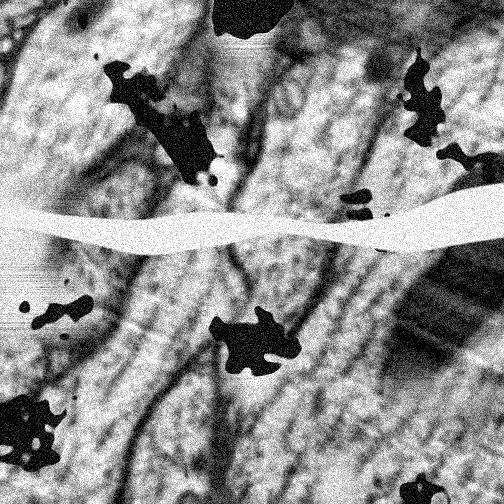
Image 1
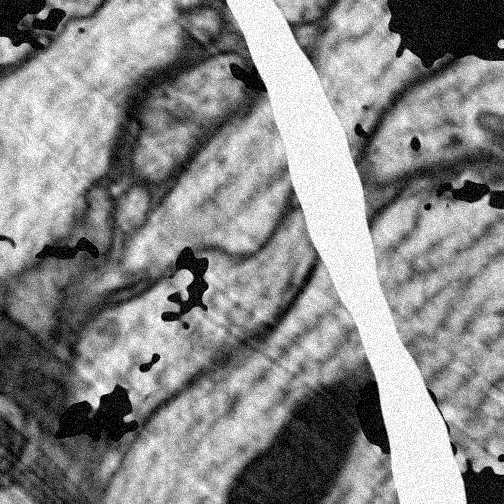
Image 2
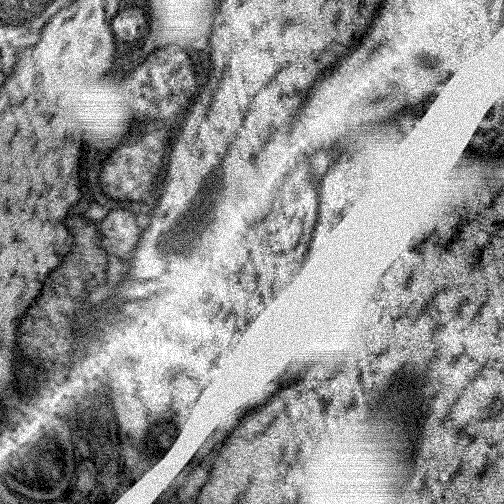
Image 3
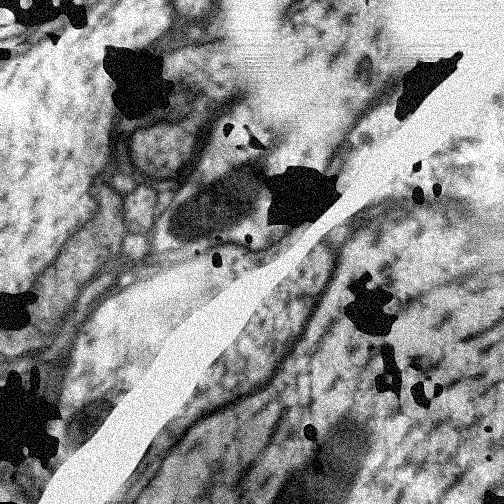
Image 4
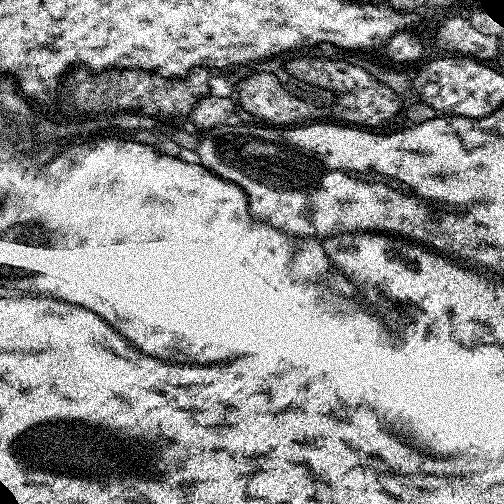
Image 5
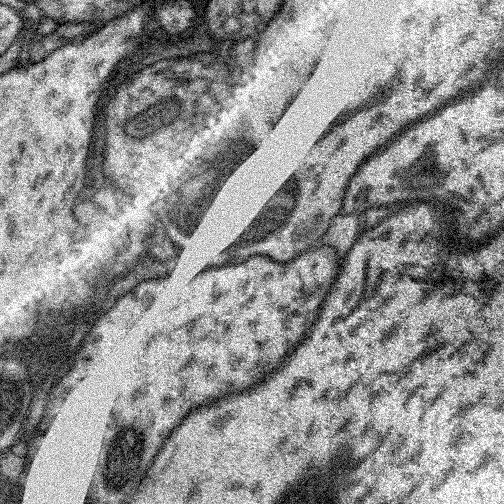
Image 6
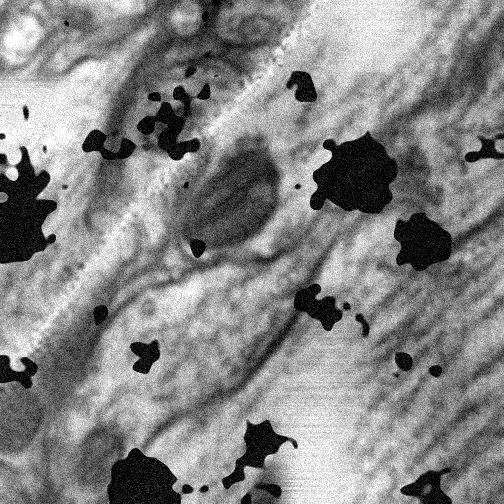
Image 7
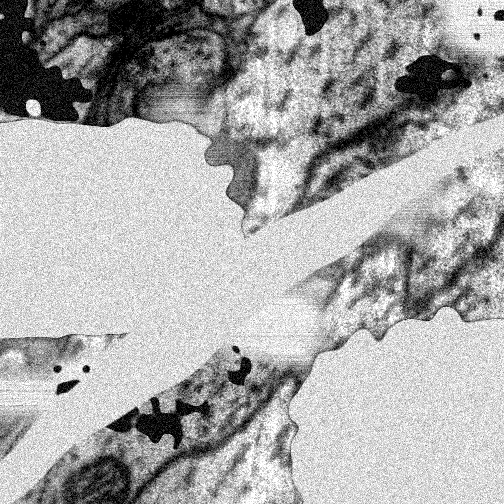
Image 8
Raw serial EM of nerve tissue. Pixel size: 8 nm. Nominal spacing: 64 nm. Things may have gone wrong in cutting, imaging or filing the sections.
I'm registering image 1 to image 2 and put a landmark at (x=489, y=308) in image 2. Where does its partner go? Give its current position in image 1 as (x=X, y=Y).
(x=369, y=467)

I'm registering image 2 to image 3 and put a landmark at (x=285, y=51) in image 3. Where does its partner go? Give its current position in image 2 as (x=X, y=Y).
(x=374, y=65)

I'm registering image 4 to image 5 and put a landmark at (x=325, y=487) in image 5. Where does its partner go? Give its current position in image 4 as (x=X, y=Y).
(x=476, y=340)

